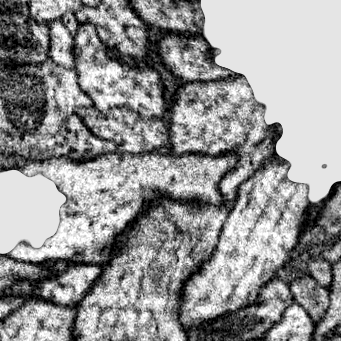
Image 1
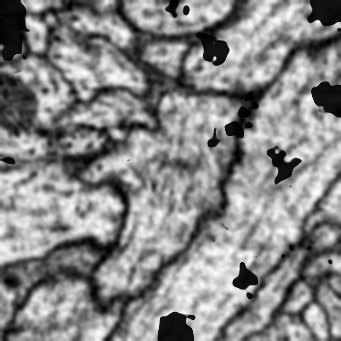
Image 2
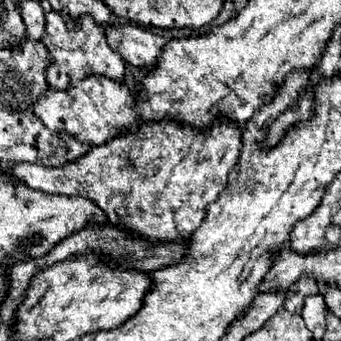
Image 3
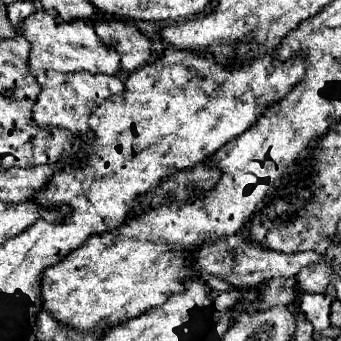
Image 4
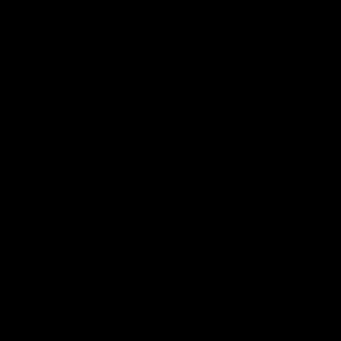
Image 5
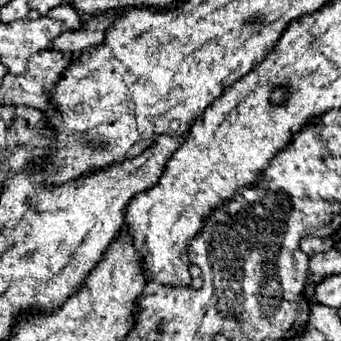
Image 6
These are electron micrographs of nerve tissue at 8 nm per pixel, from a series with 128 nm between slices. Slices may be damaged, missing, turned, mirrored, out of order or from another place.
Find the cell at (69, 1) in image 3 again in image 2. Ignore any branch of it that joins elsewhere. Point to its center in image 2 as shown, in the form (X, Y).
(102, 20)

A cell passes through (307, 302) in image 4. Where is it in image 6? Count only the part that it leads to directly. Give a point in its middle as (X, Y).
(331, 294)

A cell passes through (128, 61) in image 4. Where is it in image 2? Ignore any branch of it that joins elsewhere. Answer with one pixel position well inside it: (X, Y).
(166, 57)

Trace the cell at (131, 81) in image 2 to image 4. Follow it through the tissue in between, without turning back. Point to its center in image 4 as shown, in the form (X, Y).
(58, 48)

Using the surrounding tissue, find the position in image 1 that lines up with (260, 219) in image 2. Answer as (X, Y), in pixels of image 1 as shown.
(259, 216)

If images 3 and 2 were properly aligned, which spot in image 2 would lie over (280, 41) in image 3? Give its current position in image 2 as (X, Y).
(286, 36)

